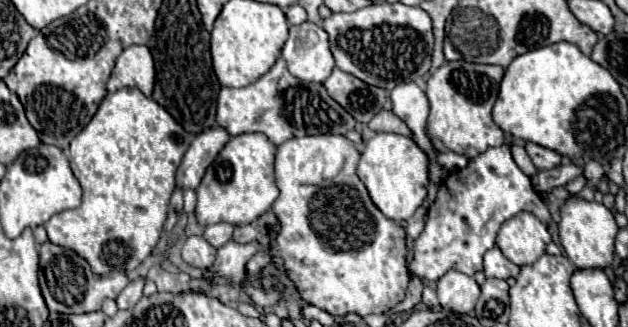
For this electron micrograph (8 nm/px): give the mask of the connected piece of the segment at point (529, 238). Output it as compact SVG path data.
M518 213L502 225L496 245L504 257L508 257L518 267L524 267L542 257L550 241L552 237L544 223L540 223L532 213Z

